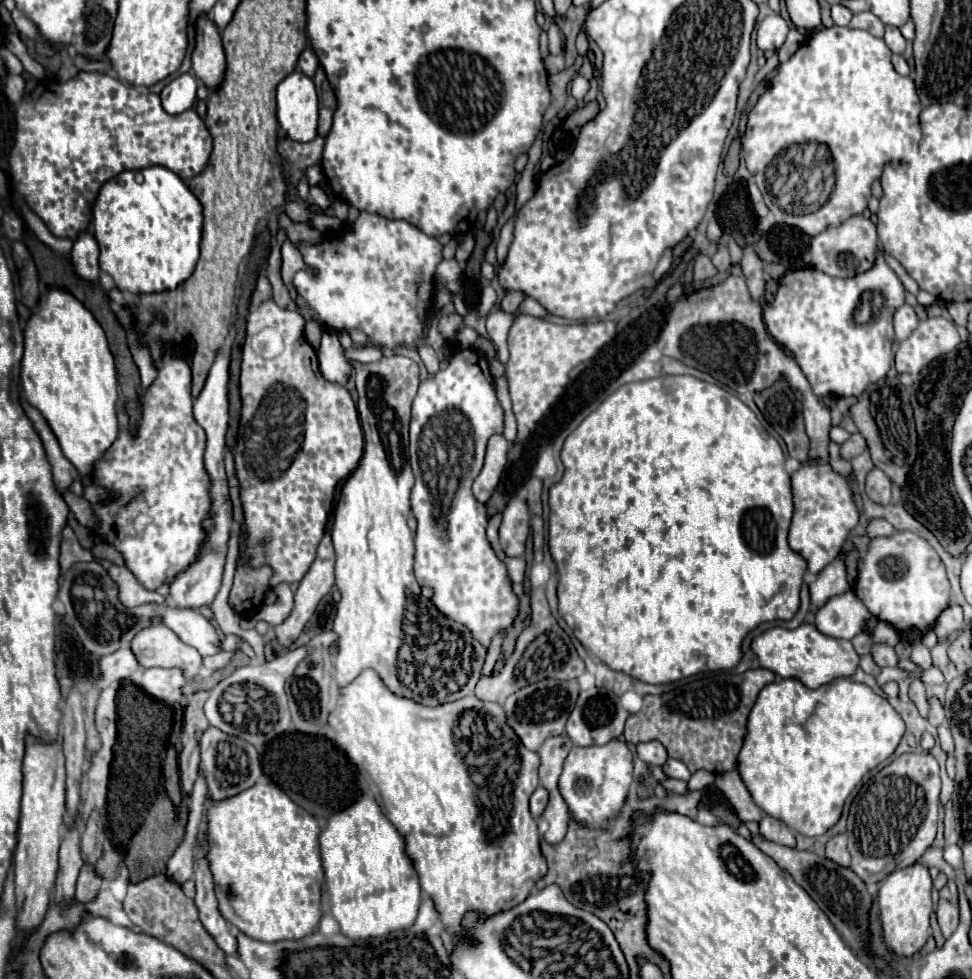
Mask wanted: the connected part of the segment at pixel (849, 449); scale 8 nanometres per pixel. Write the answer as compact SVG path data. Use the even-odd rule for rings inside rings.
M854 433L842 447L840 447L840 453L844 459L852 459L856 455L860 455L868 445L864 443L864 437L860 433Z

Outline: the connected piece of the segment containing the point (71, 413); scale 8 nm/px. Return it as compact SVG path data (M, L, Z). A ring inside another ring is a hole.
M52 289L40 303L40 311L34 313L24 329L24 357L22 357L22 389L26 401L36 407L48 425L52 427L64 457L78 469L82 477L94 475L96 461L104 459L108 447L118 439L118 379L114 357L108 349L106 335L94 315L70 293Z

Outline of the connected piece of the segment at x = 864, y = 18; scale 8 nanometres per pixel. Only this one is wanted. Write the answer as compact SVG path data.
M858 13L858 15L854 15L848 27L852 27L852 29L866 29L874 37L882 37L884 35L882 21L876 15L872 15L872 13Z

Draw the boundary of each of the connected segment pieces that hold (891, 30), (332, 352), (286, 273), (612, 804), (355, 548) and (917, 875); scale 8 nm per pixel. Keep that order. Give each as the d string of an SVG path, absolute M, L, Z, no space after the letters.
M888 25L888 27L886 27L884 41L886 41L886 45L890 47L892 53L904 53L904 49L906 49L906 39L902 37L900 29L894 27L894 25Z
M324 331L322 345L318 349L318 361L320 361L320 373L324 375L324 379L328 379L330 383L338 383L338 385L348 383L352 371L350 371L346 357L342 355L342 345L336 333Z
M286 239L282 245L282 265L280 265L280 275L282 275L282 281L286 287L292 285L292 275L300 269L302 269L302 255L290 243L290 239Z
M612 739L606 745L572 747L564 761L564 771L560 775L560 793L570 807L570 815L584 823L600 827L606 819L616 815L624 805L632 783L632 753L624 741Z
M382 357L376 363L356 363L356 391L358 391L358 417L364 431L364 455L356 471L346 479L340 499L336 503L332 541L336 549L336 587L342 593L338 603L334 633L338 635L338 653L334 661L336 687L346 687L364 669L374 669L380 681L394 695L418 699L398 679L398 649L404 643L404 613L406 613L406 593L420 593L416 583L412 563L414 563L414 535L406 525L406 515L410 513L410 491L414 485L414 475L408 463L408 423L410 409L420 385L420 369L410 357Z
M914 863L892 871L878 891L878 907L884 929L884 939L898 957L912 957L918 953L930 935L932 913L932 879L924 863Z

